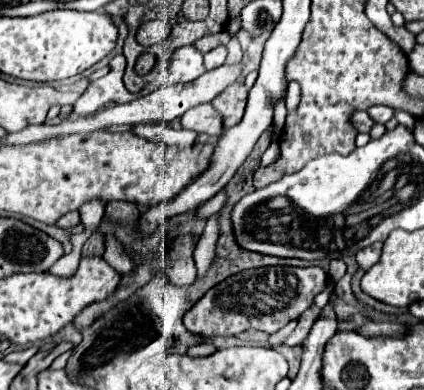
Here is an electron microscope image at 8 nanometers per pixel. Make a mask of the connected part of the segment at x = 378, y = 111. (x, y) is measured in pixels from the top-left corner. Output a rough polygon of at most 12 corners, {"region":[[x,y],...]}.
{"region":[[384,105],[370,107],[376,123],[386,123],[394,117],[394,109]]}

